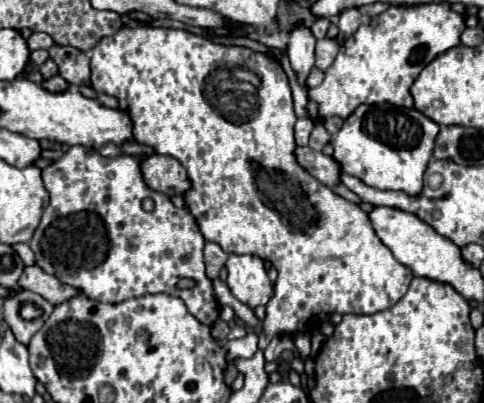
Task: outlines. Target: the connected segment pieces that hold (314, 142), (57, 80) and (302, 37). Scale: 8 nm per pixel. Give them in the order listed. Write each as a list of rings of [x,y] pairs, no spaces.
[[[317,124],[317,126],[313,128],[313,132],[311,132],[309,146],[311,146],[313,150],[321,150],[329,140],[331,140],[331,136],[329,136],[329,132],[325,130],[325,126],[323,126],[323,124]]]
[[[59,74],[53,76],[53,78],[49,78],[49,80],[43,80],[41,86],[43,86],[45,90],[49,90],[49,92],[63,92],[63,90],[69,88],[69,84],[67,84]]]
[[[299,24],[291,30],[289,42],[287,42],[287,56],[291,62],[291,68],[295,70],[299,82],[305,86],[305,78],[309,70],[315,64],[315,44],[317,38],[313,36],[311,28],[305,24]]]

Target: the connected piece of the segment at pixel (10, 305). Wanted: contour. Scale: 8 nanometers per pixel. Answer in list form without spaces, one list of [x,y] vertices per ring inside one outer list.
[[[25,288],[13,292],[13,296],[3,302],[3,320],[23,344],[29,344],[31,336],[43,326],[51,312],[53,306],[43,300],[43,296]]]

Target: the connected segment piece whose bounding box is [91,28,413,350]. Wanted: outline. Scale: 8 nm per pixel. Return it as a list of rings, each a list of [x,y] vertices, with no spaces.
[[[121,28],[121,30],[115,32],[113,36],[103,38],[103,40],[91,50],[91,84],[93,84],[93,88],[95,88],[97,92],[107,92],[107,94],[119,98],[119,108],[123,108],[123,112],[129,112],[129,116],[131,116],[131,120],[133,120],[133,124],[135,124],[135,140],[139,140],[139,144],[151,146],[157,154],[173,156],[173,158],[177,158],[177,160],[185,166],[185,170],[187,170],[187,174],[189,174],[189,178],[191,178],[191,182],[193,182],[191,190],[185,194],[185,200],[187,200],[187,206],[189,206],[191,214],[197,218],[199,228],[201,228],[201,232],[203,232],[203,236],[205,236],[207,242],[217,242],[227,254],[255,254],[255,256],[261,256],[263,260],[271,260],[271,264],[279,270],[279,280],[275,282],[275,294],[273,294],[273,298],[271,298],[271,300],[267,302],[267,306],[265,306],[265,308],[267,308],[267,316],[265,316],[265,320],[263,320],[263,328],[261,328],[261,336],[259,336],[259,348],[261,348],[261,350],[267,348],[267,344],[271,342],[271,338],[273,338],[275,334],[281,334],[281,332],[283,332],[283,334],[293,334],[293,336],[295,336],[295,334],[309,334],[309,332],[317,330],[323,322],[327,322],[327,316],[329,316],[329,314],[335,314],[335,312],[337,312],[337,314],[349,314],[349,312],[353,312],[353,314],[375,314],[375,312],[381,312],[381,310],[391,308],[391,306],[407,292],[409,282],[411,282],[411,278],[413,278],[413,272],[411,272],[405,264],[399,264],[399,262],[395,260],[393,252],[391,252],[385,244],[379,244],[379,238],[375,236],[375,230],[371,228],[371,222],[367,220],[367,214],[365,214],[357,204],[353,204],[353,202],[349,202],[349,200],[337,196],[337,194],[335,194],[331,188],[327,188],[325,184],[319,184],[319,180],[315,180],[313,176],[309,176],[307,172],[303,172],[303,168],[299,168],[299,164],[295,162],[295,156],[293,156],[293,150],[295,150],[293,126],[295,126],[297,116],[295,116],[295,112],[293,112],[293,98],[291,98],[291,88],[289,88],[287,74],[283,72],[283,68],[281,68],[281,64],[279,64],[277,60],[273,60],[273,58],[269,58],[269,56],[265,56],[265,54],[253,52],[253,50],[249,50],[249,48],[219,46],[219,44],[213,44],[213,42],[205,40],[203,36],[195,36],[195,34],[187,32],[187,30],[169,30],[169,28]]]

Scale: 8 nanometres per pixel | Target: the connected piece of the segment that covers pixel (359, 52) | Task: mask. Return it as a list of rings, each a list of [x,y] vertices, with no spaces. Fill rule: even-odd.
[[[421,4],[415,8],[391,6],[379,18],[361,22],[359,30],[341,44],[335,62],[325,70],[325,80],[317,88],[309,88],[309,98],[317,104],[321,118],[347,118],[361,104],[389,102],[411,108],[413,98],[409,88],[417,74],[435,56],[457,46],[463,30],[463,16],[453,12],[449,4]]]

